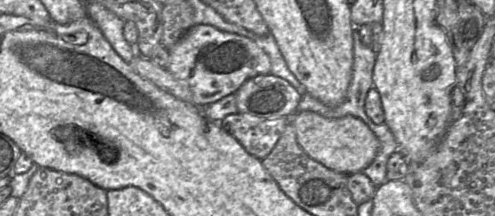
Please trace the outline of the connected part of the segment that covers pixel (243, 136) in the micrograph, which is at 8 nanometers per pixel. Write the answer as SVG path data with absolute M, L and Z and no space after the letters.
M244 113L227 115L219 124L251 155L262 160L282 135L287 117L261 119Z

